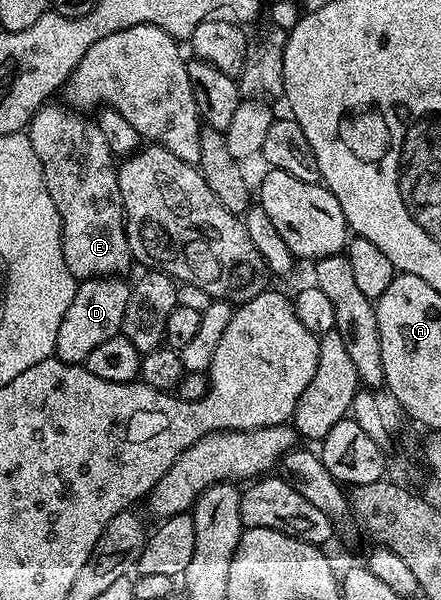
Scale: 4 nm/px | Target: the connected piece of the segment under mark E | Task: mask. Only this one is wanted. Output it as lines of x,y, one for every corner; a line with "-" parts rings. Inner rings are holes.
45,103
36,110
32,122
28,124
27,134
34,147
34,155
44,165
46,191
50,191
50,199
54,199
54,207
58,207
60,226
62,227
62,255
66,259
66,267
77,279
90,277
115,278
124,275
128,264
133,264
134,255
128,246
128,236
124,230
124,209
120,206
120,192
116,178
117,162
106,147
106,138
96,126
95,120
86,118
67,104
52,105

